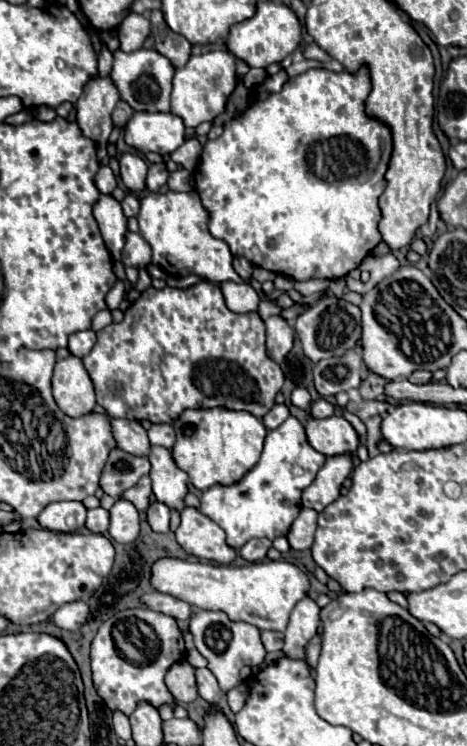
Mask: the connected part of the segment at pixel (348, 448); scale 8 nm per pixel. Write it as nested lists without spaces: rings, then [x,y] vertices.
[[[310,415],[304,429],[308,443],[326,457],[354,453],[360,445],[358,433],[344,417],[332,415],[326,419],[316,419]]]

